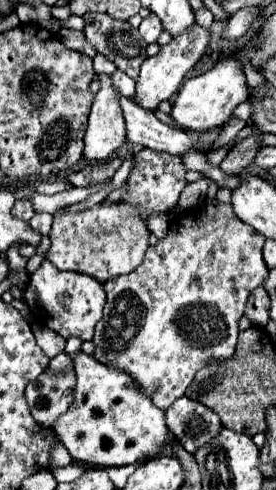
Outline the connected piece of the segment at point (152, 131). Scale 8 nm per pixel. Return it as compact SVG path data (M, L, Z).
M118 94L118 102L122 108L122 116L126 120L128 142L150 148L150 150L168 152L174 156L184 156L186 152L196 148L194 136L188 136L182 130L162 124L154 116L154 112L142 110L138 104L132 102L132 98Z

